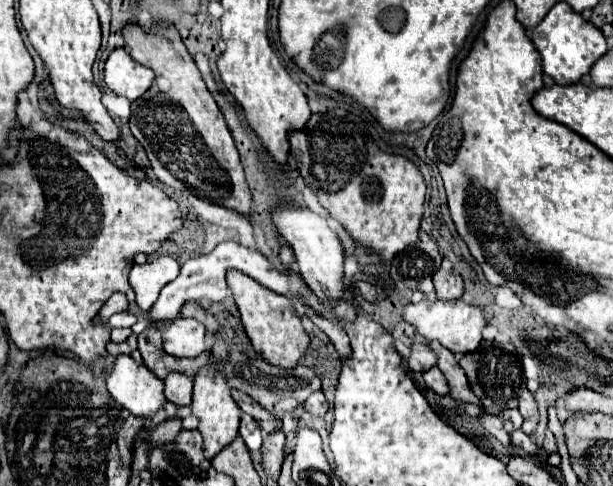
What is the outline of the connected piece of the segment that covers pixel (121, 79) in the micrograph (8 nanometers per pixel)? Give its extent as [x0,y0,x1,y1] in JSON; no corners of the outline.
[105,47,155,101]

